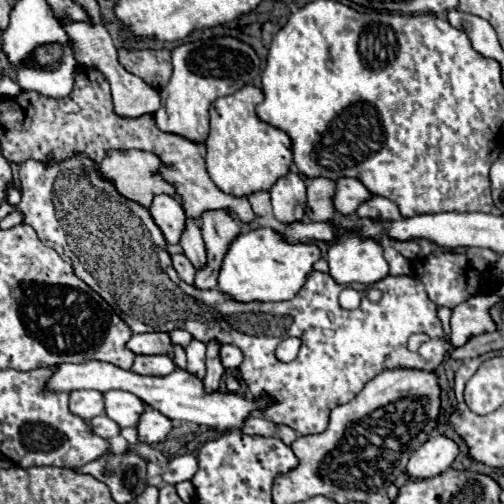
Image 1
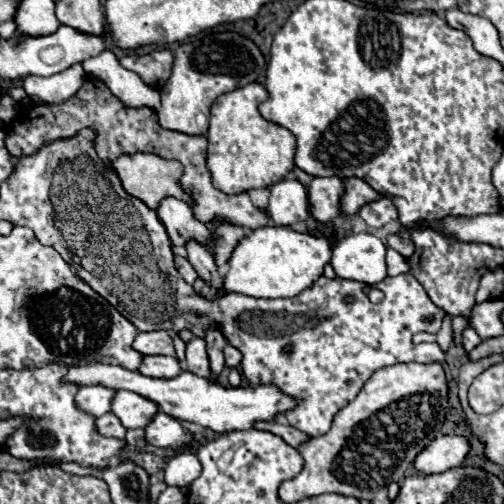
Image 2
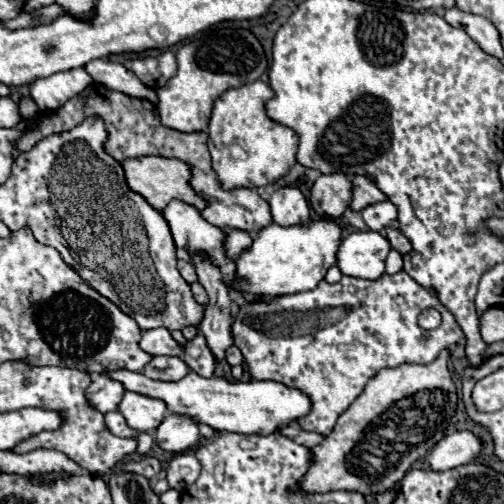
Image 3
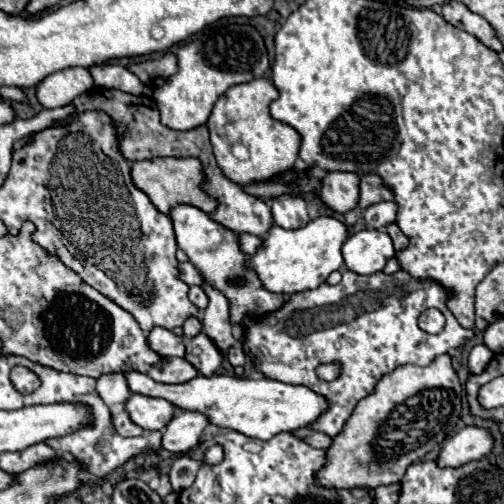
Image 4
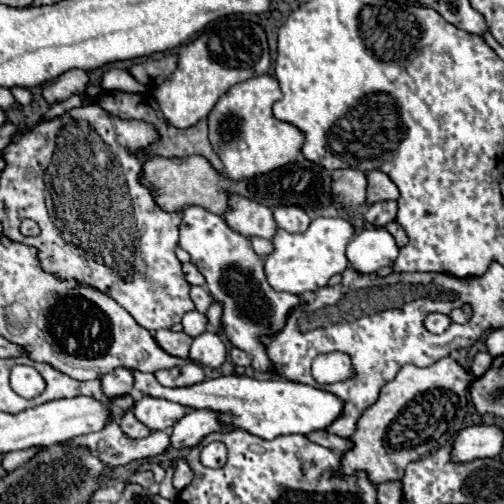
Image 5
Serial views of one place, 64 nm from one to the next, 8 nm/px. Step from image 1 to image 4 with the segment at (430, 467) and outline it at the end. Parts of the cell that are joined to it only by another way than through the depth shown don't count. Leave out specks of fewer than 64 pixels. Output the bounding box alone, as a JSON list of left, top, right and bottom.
[436,426,492,468]

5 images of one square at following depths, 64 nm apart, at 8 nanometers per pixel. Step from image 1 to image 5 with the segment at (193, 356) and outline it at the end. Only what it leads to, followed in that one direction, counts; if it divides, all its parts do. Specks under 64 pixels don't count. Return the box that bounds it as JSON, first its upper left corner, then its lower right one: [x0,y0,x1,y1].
[188,330,228,370]

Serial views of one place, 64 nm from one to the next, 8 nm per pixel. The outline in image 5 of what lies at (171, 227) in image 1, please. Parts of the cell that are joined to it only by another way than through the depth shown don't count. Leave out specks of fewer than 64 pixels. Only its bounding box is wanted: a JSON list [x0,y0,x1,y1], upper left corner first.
[180,206,302,372]

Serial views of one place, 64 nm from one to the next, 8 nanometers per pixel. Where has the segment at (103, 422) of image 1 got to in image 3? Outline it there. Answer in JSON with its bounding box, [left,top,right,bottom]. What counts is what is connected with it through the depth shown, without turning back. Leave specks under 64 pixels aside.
[104,412,136,438]

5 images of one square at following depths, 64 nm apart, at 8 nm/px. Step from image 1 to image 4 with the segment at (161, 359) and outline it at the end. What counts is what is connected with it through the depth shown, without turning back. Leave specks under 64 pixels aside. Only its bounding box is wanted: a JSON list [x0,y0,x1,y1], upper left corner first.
[148,358,198,384]

